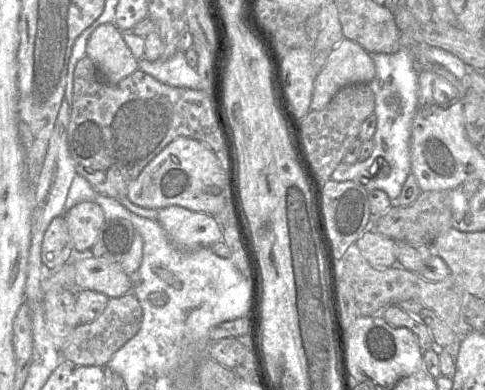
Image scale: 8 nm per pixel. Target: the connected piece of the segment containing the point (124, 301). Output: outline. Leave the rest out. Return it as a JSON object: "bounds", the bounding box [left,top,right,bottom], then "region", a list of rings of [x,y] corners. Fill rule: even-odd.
{"bounds":[60,294,142,366],"region":[[[134,294],[109,299],[104,311],[93,321],[81,323],[60,351],[64,360],[77,365],[105,366],[111,357],[132,337],[142,323],[142,309]]]}

